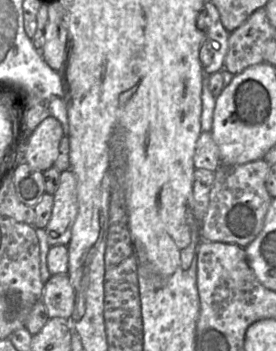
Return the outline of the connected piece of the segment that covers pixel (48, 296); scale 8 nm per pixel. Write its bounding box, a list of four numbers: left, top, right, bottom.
[42,274,75,320]

